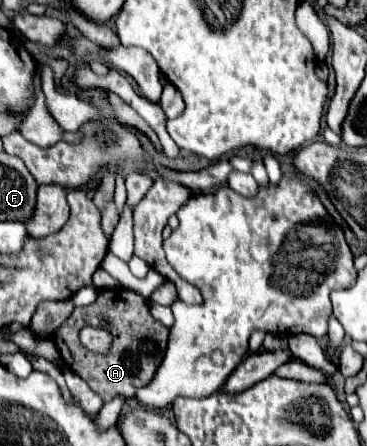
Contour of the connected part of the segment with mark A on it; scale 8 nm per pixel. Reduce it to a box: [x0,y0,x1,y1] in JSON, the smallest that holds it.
[53,287,169,401]

